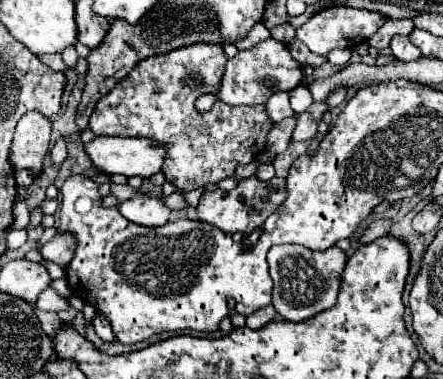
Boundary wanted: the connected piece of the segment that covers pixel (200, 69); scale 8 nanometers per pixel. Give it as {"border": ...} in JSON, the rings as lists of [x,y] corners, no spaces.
{"border":[[[192,44],[178,48],[160,56],[150,56],[134,66],[134,70],[118,82],[106,96],[102,96],[90,116],[90,128],[96,136],[132,136],[132,138],[150,138],[166,148],[166,157],[162,172],[168,182],[176,186],[178,192],[186,194],[194,188],[204,188],[216,184],[224,178],[232,178],[236,168],[250,164],[252,156],[260,154],[266,148],[266,136],[272,128],[272,120],[266,112],[266,106],[258,108],[238,108],[228,106],[222,100],[216,100],[212,108],[200,114],[194,106],[196,98],[202,94],[216,94],[220,90],[220,80],[224,76],[226,54],[222,46],[216,44]]]}

